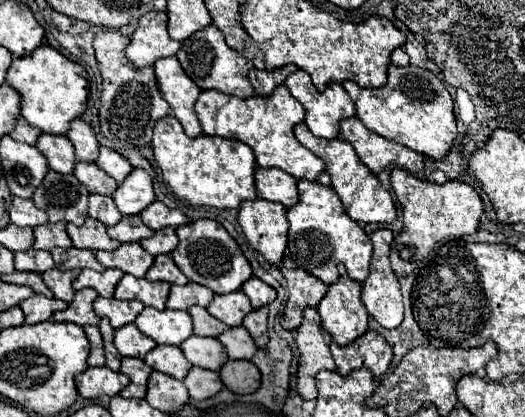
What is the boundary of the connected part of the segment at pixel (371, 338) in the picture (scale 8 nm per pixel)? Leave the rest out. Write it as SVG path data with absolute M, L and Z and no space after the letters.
M367 330L361 338L353 340L347 346L339 346L337 342L333 342L331 354L341 376L347 376L357 368L369 368L373 376L383 376L391 364L393 350L379 332Z

